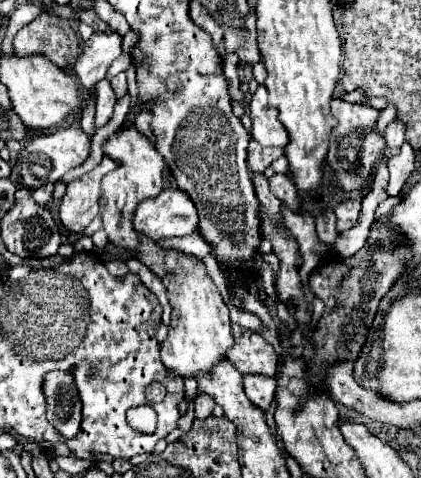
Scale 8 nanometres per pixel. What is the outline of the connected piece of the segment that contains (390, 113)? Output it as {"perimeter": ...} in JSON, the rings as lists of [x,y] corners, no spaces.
{"perimeter":[[[392,104],[387,105],[387,107],[385,107],[384,109],[382,109],[380,111],[380,115],[378,118],[379,134],[384,136],[387,125],[391,121],[393,121],[395,119],[395,117],[396,117],[396,109],[395,109],[394,105],[392,105]]]}

